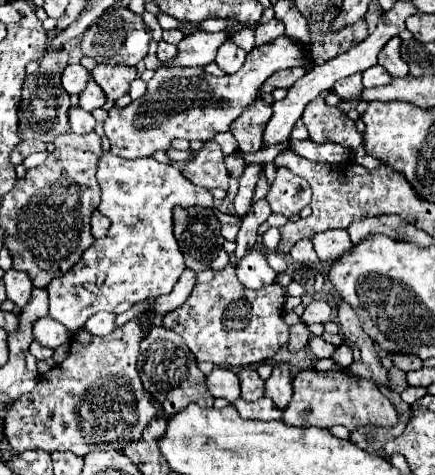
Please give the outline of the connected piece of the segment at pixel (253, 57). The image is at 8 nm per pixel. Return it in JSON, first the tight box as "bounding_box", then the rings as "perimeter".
{"bounding_box":[105,35,307,159],"perimeter":[[[281,35],[273,43],[267,43],[267,45],[261,45],[261,47],[255,47],[253,51],[249,51],[245,65],[237,73],[227,75],[227,77],[209,75],[203,71],[203,67],[173,67],[173,69],[163,67],[163,69],[157,69],[153,79],[147,83],[145,97],[133,101],[125,109],[113,107],[109,111],[109,119],[105,121],[105,135],[111,141],[111,153],[117,157],[123,157],[123,159],[137,159],[137,157],[149,157],[157,149],[169,149],[171,141],[175,137],[209,141],[217,133],[229,131],[229,125],[243,113],[245,107],[249,107],[257,99],[257,93],[269,75],[273,75],[279,69],[301,67],[305,63],[307,63],[307,59],[303,55],[303,47],[297,45],[295,41],[291,41],[289,37]]]}

